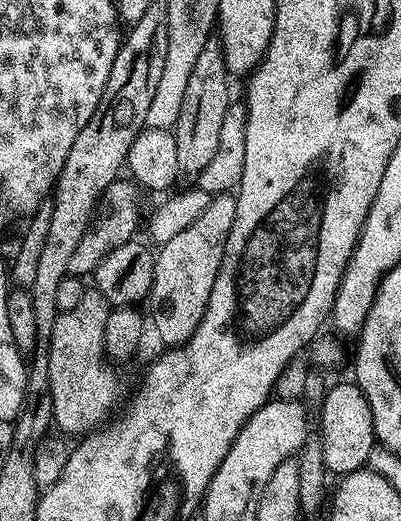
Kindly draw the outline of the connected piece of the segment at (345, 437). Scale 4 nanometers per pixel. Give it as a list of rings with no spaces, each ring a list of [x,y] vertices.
[[[347,381],[347,383],[338,383],[335,387],[333,384],[327,390],[320,425],[322,425],[320,436],[324,465],[331,476],[345,477],[367,466],[369,453],[376,446],[376,440],[372,425],[372,411],[357,383]]]

